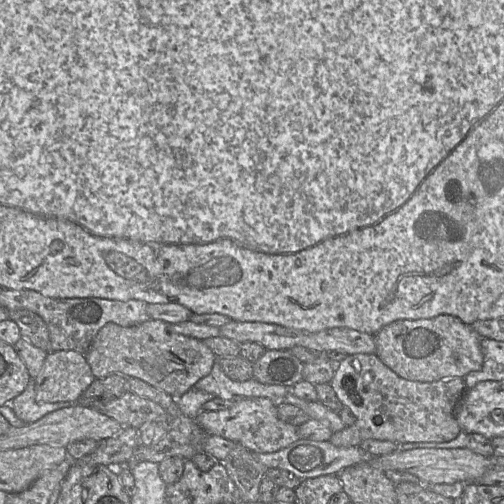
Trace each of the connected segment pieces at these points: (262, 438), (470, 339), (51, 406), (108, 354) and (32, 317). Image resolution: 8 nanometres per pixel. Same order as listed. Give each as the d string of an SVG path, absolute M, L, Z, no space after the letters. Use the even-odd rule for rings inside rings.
M240 397L228 409L203 411L196 422L207 435L221 436L255 453L276 452L300 439L298 427L282 421L278 417L277 406L265 397Z
M447 314L428 319L398 320L374 335L377 357L398 376L418 382L464 378L470 372L481 370L484 361L481 340L470 325Z
M30 380L26 389L8 404L24 423L33 423L55 410L69 407L76 402L39 403L35 399L35 382Z
M156 319L130 327L106 324L95 336L85 357L96 379L112 374L134 377L175 398L209 375L217 358L203 341L178 334L169 323Z
M26 309L8 312L9 319L19 326L22 337L47 353L51 351L48 326L38 314Z

